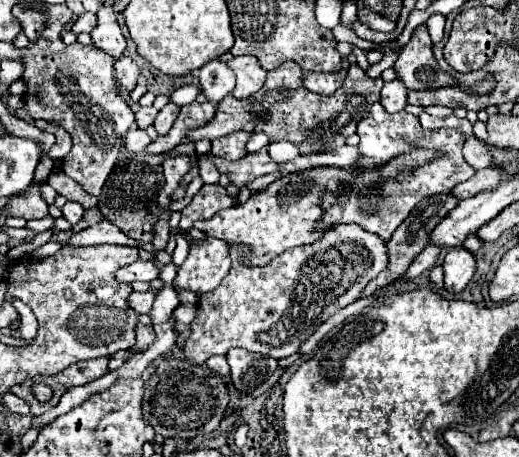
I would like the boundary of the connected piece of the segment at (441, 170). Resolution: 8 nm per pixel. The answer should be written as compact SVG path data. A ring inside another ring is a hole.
M373 103L369 115L359 121L357 125L357 135L361 137L359 143L359 153L363 155L357 163L359 169L363 169L363 179L357 179L351 183L349 193L343 195L333 195L325 191L325 217L319 223L319 227L331 227L337 223L355 223L361 225L363 229L377 233L381 239L389 241L393 231L407 219L407 215L413 211L413 207L423 199L431 197L435 193L447 193L451 191L457 183L467 181L475 175L475 169L463 159L463 141L465 137L451 128L440 128L437 130L424 130L419 125L419 119L407 111L401 113L387 113L381 103ZM414 148L437 149L439 157L433 163L413 169L409 173L401 173L397 179L381 179L377 175L377 167L387 163L389 159L409 153Z

